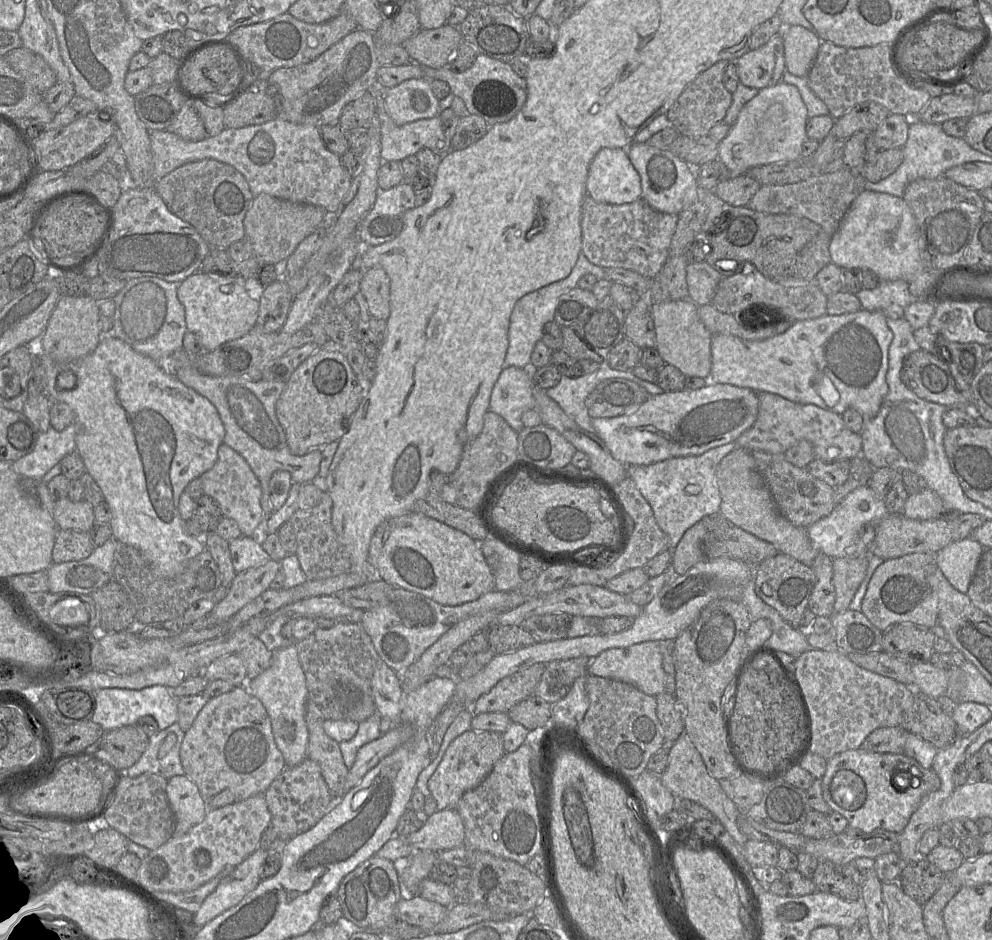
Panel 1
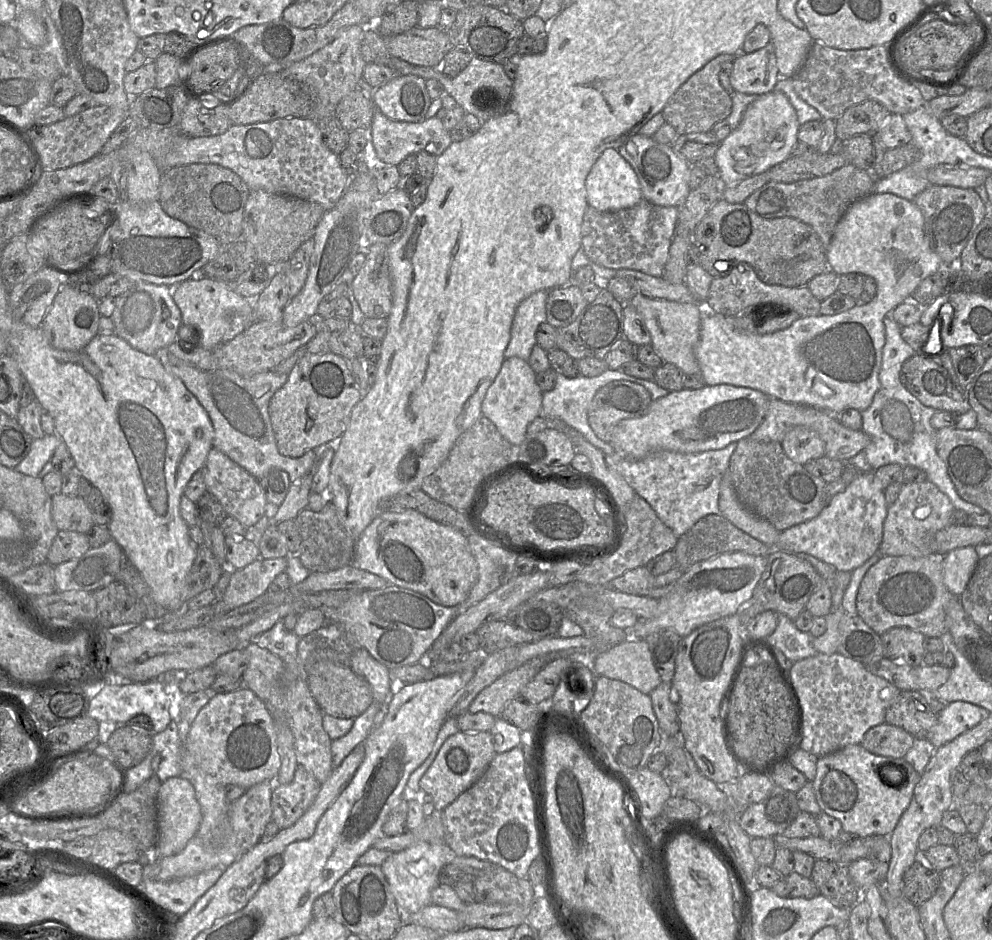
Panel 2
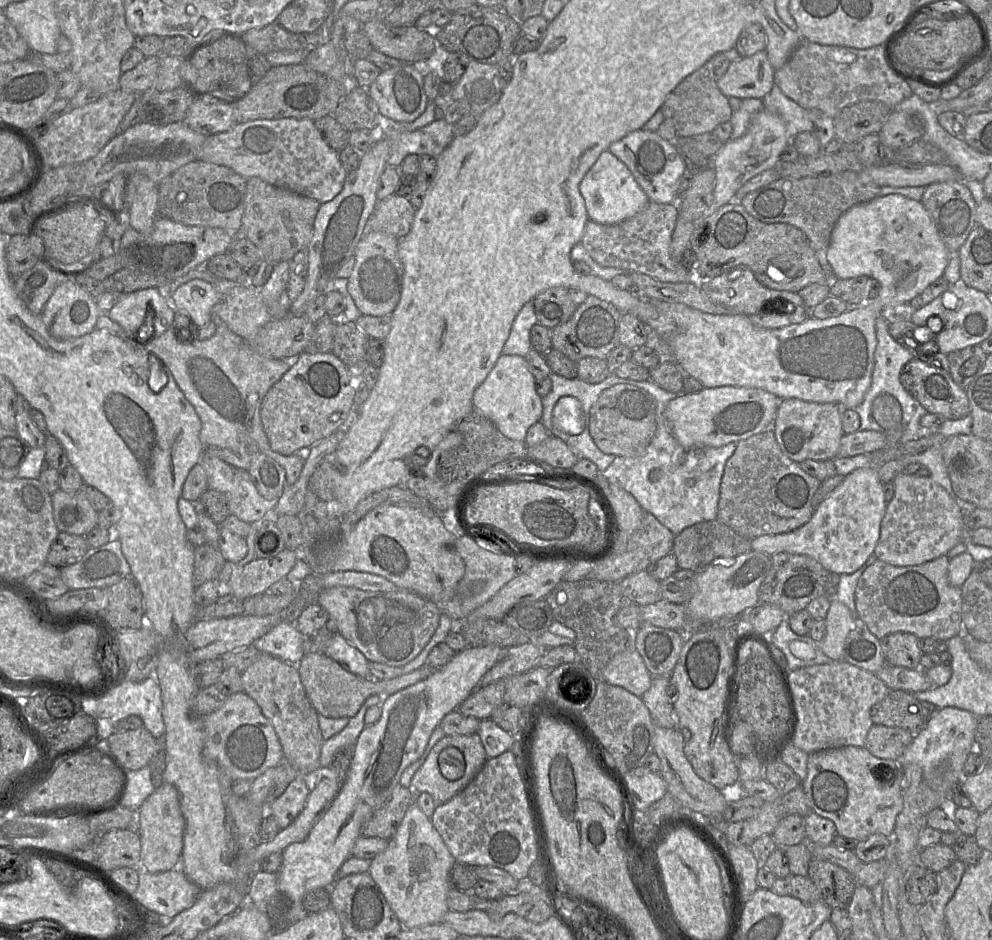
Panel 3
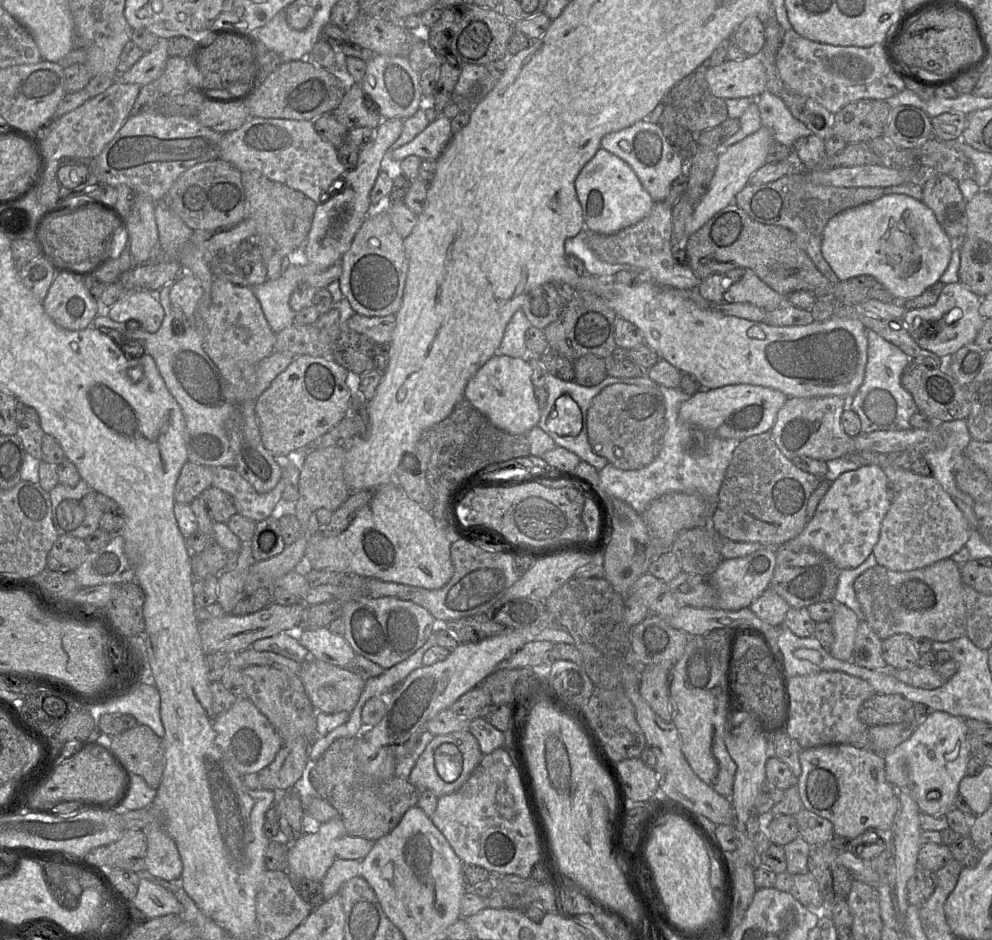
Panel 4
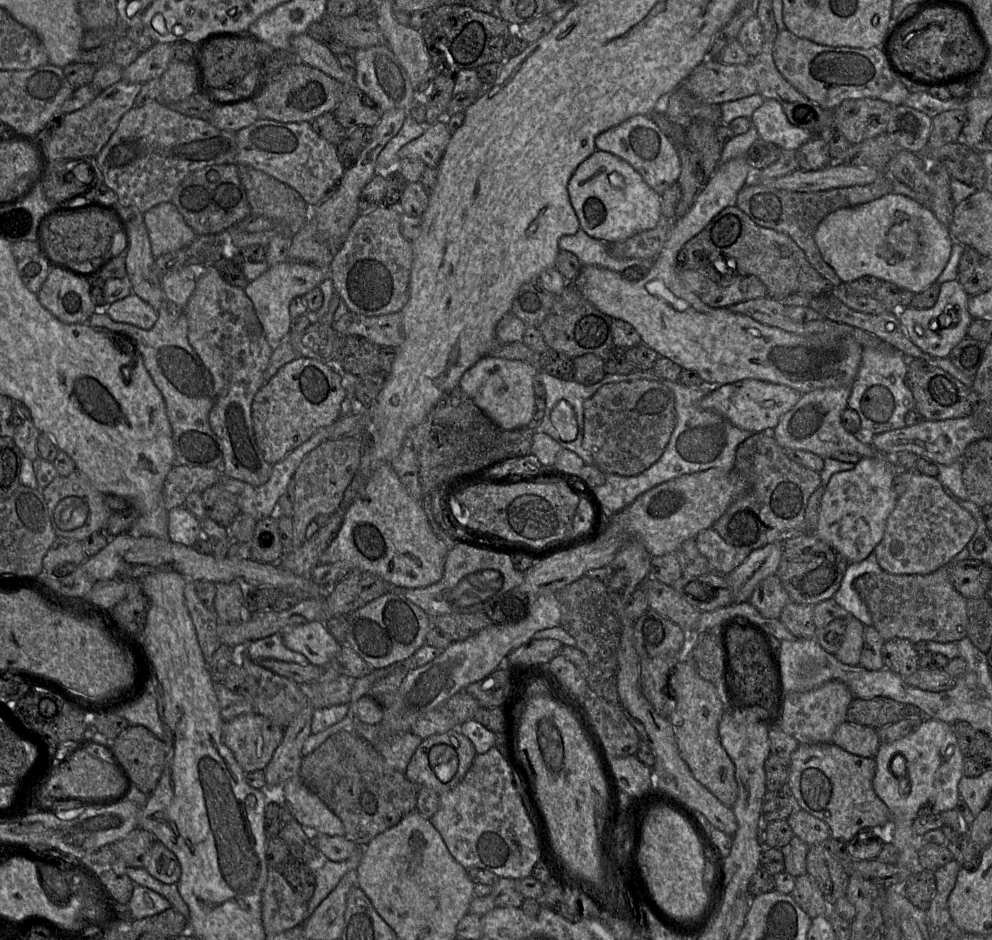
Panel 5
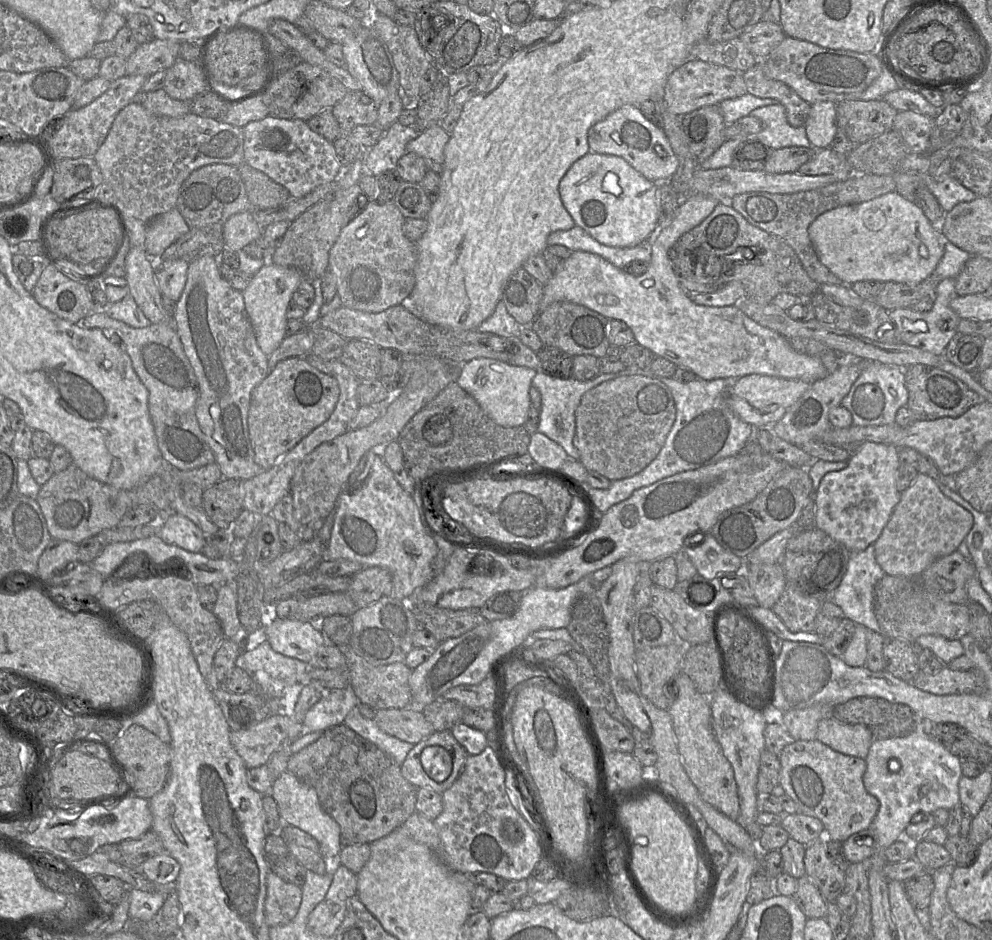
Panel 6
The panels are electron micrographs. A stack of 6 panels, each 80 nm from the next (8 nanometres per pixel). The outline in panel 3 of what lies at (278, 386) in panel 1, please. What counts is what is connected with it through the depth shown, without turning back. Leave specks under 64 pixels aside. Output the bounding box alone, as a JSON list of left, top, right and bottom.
[143,324,304,484]

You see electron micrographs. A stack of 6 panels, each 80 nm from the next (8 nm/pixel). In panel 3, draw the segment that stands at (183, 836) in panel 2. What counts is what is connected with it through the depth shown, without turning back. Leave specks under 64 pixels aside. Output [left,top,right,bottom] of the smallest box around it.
[139,783,185,873]

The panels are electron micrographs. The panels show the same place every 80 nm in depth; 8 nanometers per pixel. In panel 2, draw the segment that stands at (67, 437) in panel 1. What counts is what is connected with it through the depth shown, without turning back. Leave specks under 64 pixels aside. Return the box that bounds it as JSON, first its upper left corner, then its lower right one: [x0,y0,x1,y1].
[14,434,60,477]

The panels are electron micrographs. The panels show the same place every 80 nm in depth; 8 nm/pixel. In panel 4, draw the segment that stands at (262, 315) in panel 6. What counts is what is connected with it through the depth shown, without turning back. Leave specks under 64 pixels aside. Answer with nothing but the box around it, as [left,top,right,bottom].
[251,259,342,333]

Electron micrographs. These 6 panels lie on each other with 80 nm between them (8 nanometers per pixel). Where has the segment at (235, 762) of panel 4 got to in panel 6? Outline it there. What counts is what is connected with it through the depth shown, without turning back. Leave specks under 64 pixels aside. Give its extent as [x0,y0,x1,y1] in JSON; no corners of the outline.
[230,713,304,768]

